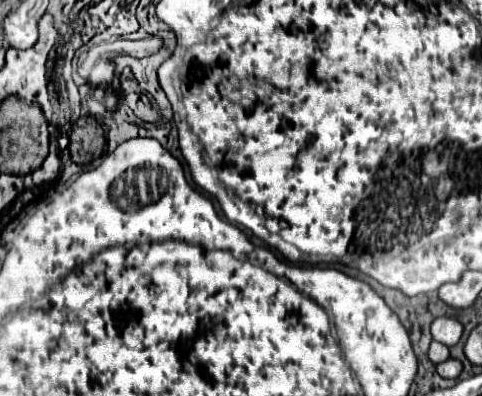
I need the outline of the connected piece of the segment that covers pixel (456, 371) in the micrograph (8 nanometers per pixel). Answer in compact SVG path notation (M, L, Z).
M446 359L444 363L436 365L436 371L444 379L456 379L460 375L460 371L462 371L462 363L458 359Z

